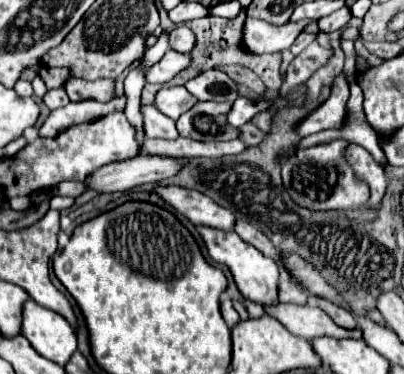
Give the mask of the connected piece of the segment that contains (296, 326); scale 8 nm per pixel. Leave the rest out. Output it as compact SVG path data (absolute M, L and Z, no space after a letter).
M274 303L274 305L264 305L264 311L278 321L282 321L292 333L298 333L298 337L304 339L314 339L314 337L336 337L336 339L346 339L346 337L362 337L360 329L348 331L338 327L320 307L316 305L292 305L292 303Z

